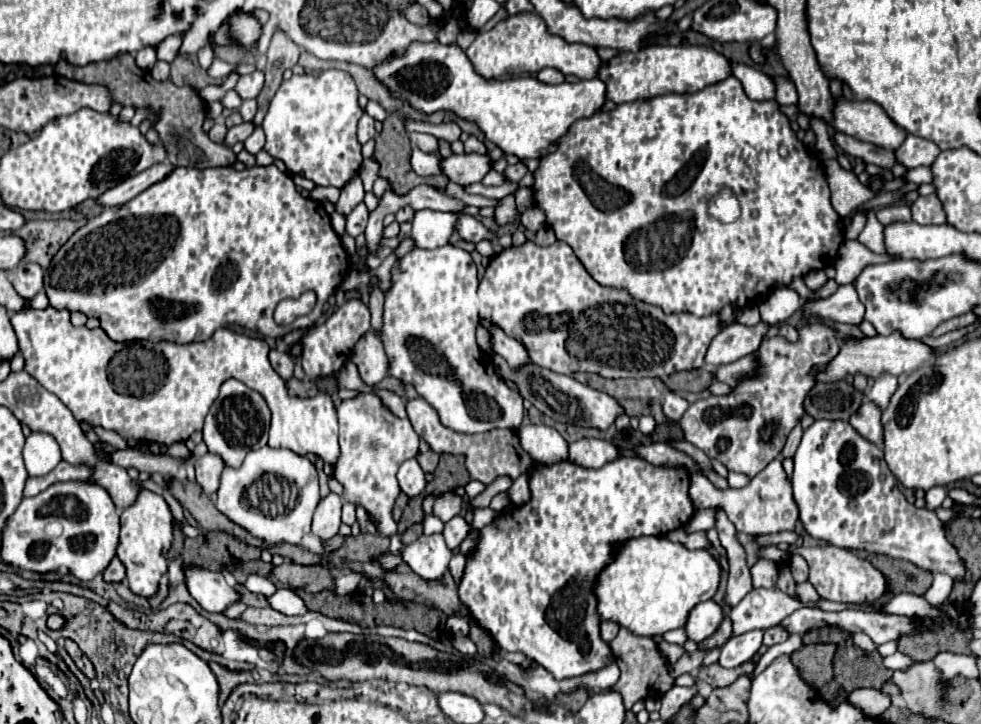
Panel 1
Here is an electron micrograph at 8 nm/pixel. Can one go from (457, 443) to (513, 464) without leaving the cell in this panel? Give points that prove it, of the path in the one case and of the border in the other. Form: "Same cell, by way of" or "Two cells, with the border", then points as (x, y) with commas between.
Same cell, by way of (488, 442)

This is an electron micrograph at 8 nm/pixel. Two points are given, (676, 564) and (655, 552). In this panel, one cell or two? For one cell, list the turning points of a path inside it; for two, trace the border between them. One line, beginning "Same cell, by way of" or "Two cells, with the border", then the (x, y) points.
Same cell, by way of (666, 554)

